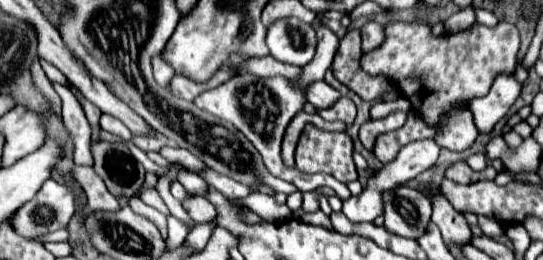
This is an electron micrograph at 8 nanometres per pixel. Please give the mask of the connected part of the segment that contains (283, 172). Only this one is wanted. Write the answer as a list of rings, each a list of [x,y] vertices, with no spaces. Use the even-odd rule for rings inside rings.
[[[318,27],[316,29],[318,35],[318,47],[316,47],[316,57],[302,67],[300,75],[296,79],[286,79],[286,77],[254,77],[254,75],[236,75],[232,79],[228,79],[226,83],[214,87],[214,89],[206,89],[202,91],[196,99],[194,105],[198,109],[204,109],[224,121],[232,121],[232,125],[236,125],[236,129],[240,129],[246,139],[258,149],[258,153],[262,155],[266,167],[270,169],[270,173],[274,173],[276,177],[294,183],[300,191],[312,191],[316,187],[330,187],[334,189],[334,193],[340,199],[348,199],[350,191],[344,183],[336,181],[332,175],[328,173],[316,173],[316,175],[308,175],[308,173],[300,173],[296,167],[286,167],[282,163],[280,157],[280,149],[282,149],[282,137],[284,131],[288,127],[288,123],[292,121],[292,117],[296,113],[300,113],[300,109],[304,109],[304,105],[308,103],[306,99],[306,87],[312,85],[314,81],[324,79],[324,73],[328,71],[328,67],[332,65],[332,57],[336,53],[338,47],[338,37],[328,29],[328,27]]]

